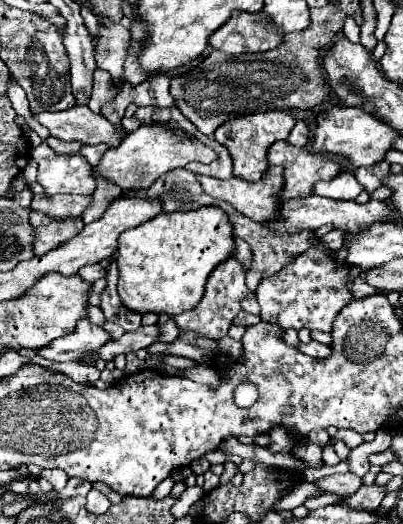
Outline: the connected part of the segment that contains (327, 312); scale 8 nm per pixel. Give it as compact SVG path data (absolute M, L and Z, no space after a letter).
M309 249L293 263L289 263L281 273L267 277L257 287L257 301L261 307L261 319L269 323L279 323L285 329L309 327L311 331L331 331L337 313L353 299L347 289L349 265L335 267L335 255L327 257L319 249Z

